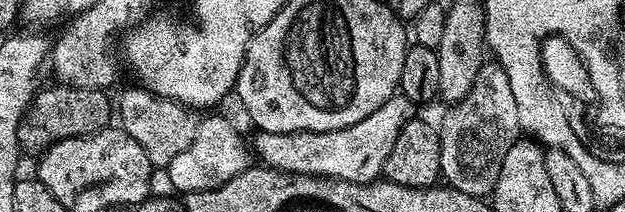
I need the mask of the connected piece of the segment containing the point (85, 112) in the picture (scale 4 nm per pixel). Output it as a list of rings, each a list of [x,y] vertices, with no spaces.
[[[52,84],[52,89],[40,88],[35,99],[23,113],[17,127],[19,148],[24,154],[42,155],[53,143],[61,139],[84,137],[108,128],[113,121],[113,101],[101,89],[86,89],[72,85]]]

